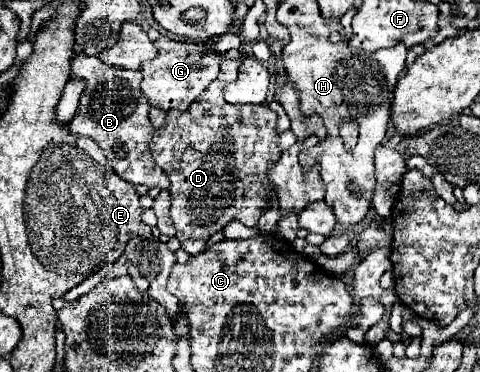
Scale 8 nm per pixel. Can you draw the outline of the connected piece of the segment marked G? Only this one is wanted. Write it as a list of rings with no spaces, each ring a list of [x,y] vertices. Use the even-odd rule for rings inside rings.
[[[161,36],[155,42],[155,48],[159,54],[141,66],[141,74],[143,74],[141,92],[153,108],[159,108],[159,110],[175,108],[185,112],[189,104],[197,100],[197,96],[213,82],[213,78],[217,78],[221,54],[215,54],[211,50],[211,44],[203,46],[203,44],[191,44],[191,42],[175,42],[175,40],[169,40],[167,36]]]

